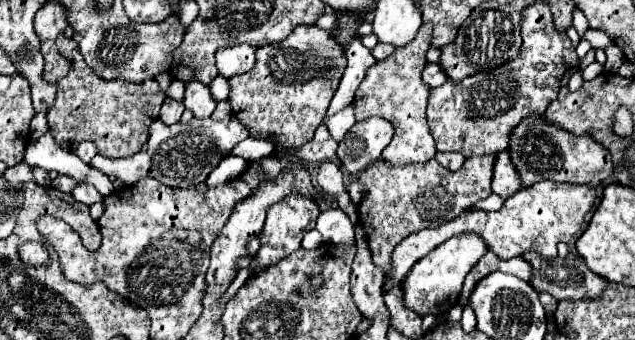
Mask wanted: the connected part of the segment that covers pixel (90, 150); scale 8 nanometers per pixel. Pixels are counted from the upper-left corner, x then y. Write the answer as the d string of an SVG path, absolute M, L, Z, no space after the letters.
M82 141L78 147L76 147L76 151L74 151L84 163L90 163L90 159L98 153L98 149L96 149L96 145L92 143L92 141Z

